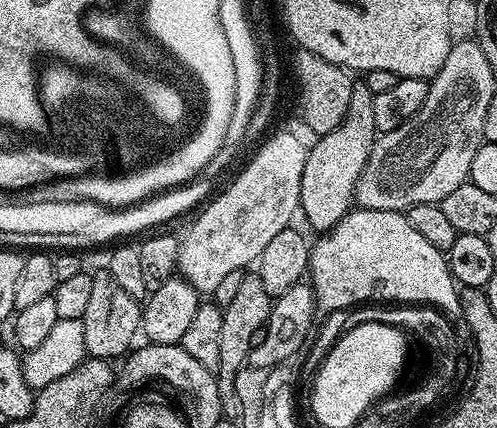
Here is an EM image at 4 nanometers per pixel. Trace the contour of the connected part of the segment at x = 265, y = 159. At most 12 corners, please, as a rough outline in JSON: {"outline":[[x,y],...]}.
{"outline":[[274,134],[194,215],[177,274],[214,295],[299,210],[308,147]]}

